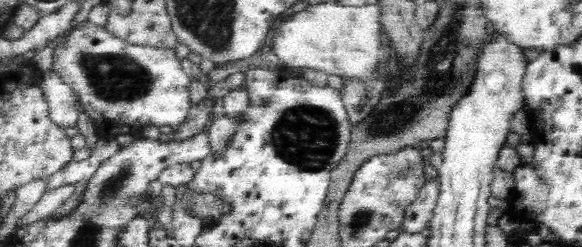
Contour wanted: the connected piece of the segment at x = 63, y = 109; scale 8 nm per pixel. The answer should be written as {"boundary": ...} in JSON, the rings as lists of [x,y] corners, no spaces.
{"boundary":[[[55,71],[41,72],[39,88],[47,101],[50,119],[61,128],[76,126],[79,106],[74,90]]]}

